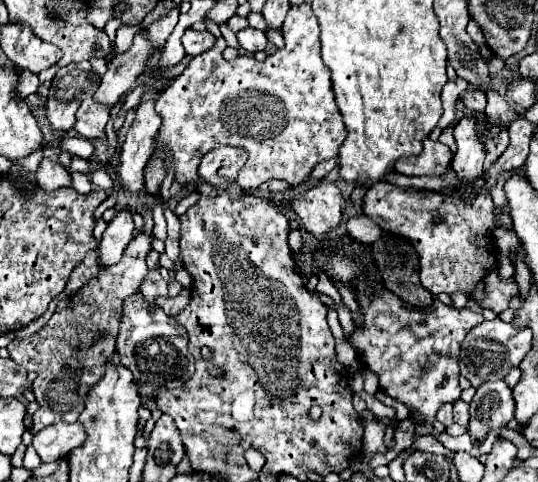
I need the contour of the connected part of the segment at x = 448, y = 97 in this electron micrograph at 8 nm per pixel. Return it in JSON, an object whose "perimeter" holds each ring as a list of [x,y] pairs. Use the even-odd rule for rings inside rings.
{"perimeter":[[[456,78],[456,80],[448,80],[444,90],[442,90],[442,106],[444,106],[444,114],[438,122],[438,128],[446,128],[454,122],[454,116],[456,116],[456,102],[460,98],[460,92],[464,92],[468,88],[468,82],[462,80],[462,78]]]}

